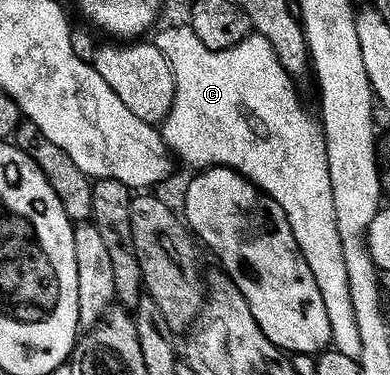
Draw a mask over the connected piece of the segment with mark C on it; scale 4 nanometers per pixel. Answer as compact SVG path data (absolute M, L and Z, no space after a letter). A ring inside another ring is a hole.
M190 26L163 28L153 42L169 62L175 79L175 97L167 117L161 124L161 135L176 161L184 160L191 170L204 168L232 168L256 188L273 198L289 218L293 238L309 262L309 270L321 290L325 311L329 314L329 330L334 351L358 357L361 334L357 332L357 318L353 316L353 302L349 298L349 274L345 274L345 258L337 218L333 210L333 190L329 182L329 162L323 141L320 121L303 109L299 101L296 81L281 66L273 46L263 36L249 34L241 42L225 50L209 50L201 46Z

